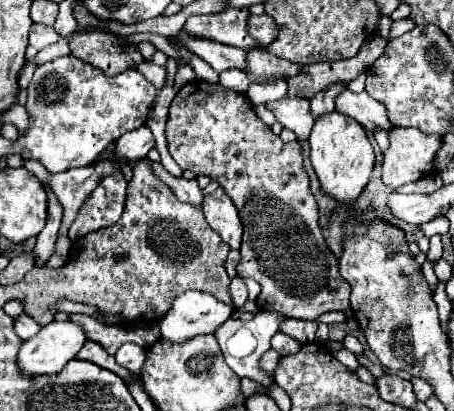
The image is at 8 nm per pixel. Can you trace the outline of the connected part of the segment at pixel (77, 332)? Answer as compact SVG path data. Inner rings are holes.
M50 322L32 340L26 340L18 352L22 376L44 376L60 372L84 346L84 330L74 322Z

